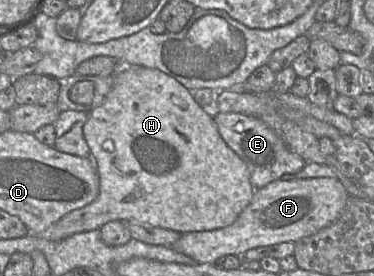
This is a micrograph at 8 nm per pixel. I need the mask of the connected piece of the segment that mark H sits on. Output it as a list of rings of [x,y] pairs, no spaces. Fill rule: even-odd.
[[[120,65],[113,74],[113,84],[105,101],[91,111],[83,126],[84,138],[96,161],[99,175],[99,193],[90,204],[64,215],[58,222],[40,234],[51,241],[60,241],[73,234],[101,228],[107,222],[121,220],[123,222],[140,222],[151,226],[172,229],[182,233],[193,231],[210,231],[231,225],[244,209],[251,203],[256,188],[251,183],[246,163],[226,144],[221,137],[214,117],[208,115],[192,96],[192,91],[164,72],[140,65]]]

